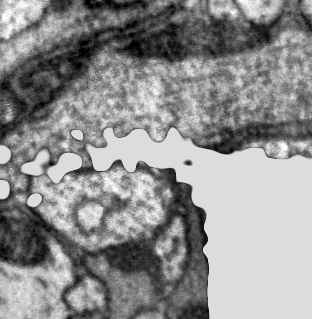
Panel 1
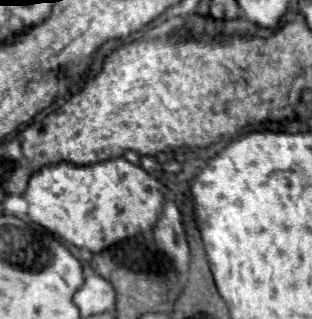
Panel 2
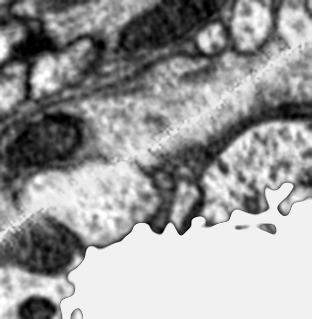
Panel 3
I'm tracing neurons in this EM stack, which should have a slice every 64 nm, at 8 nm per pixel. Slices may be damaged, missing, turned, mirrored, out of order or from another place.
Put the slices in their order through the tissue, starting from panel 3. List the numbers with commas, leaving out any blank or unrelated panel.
3, 2, 1

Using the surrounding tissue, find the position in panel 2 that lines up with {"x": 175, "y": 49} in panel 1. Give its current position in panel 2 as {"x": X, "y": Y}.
{"x": 174, "y": 47}

